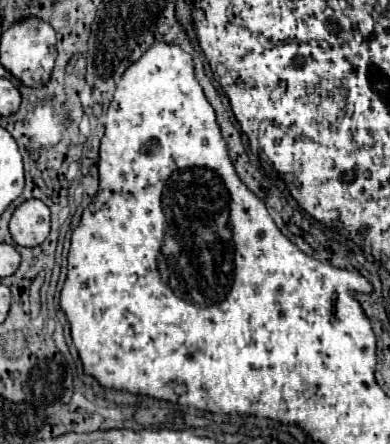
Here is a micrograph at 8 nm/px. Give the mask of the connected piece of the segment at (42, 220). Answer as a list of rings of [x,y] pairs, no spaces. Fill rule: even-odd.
[[[41,200],[23,202],[11,216],[9,232],[19,246],[39,246],[51,230],[51,212]]]

